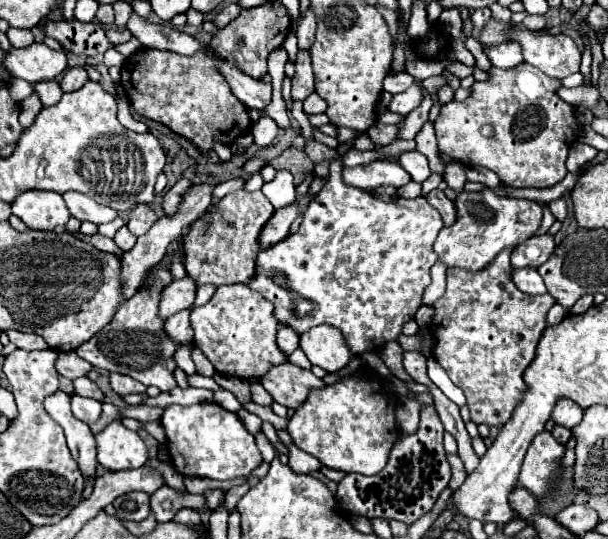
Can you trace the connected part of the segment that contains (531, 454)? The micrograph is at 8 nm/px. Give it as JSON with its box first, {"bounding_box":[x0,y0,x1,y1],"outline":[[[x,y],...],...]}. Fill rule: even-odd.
{"bounding_box":[519,430,565,496],"outline":[[[543,430],[541,434],[537,434],[525,454],[525,462],[519,474],[519,484],[527,488],[531,494],[543,496],[559,468],[557,460],[563,454],[565,448],[559,442],[555,442],[551,432]]]}

